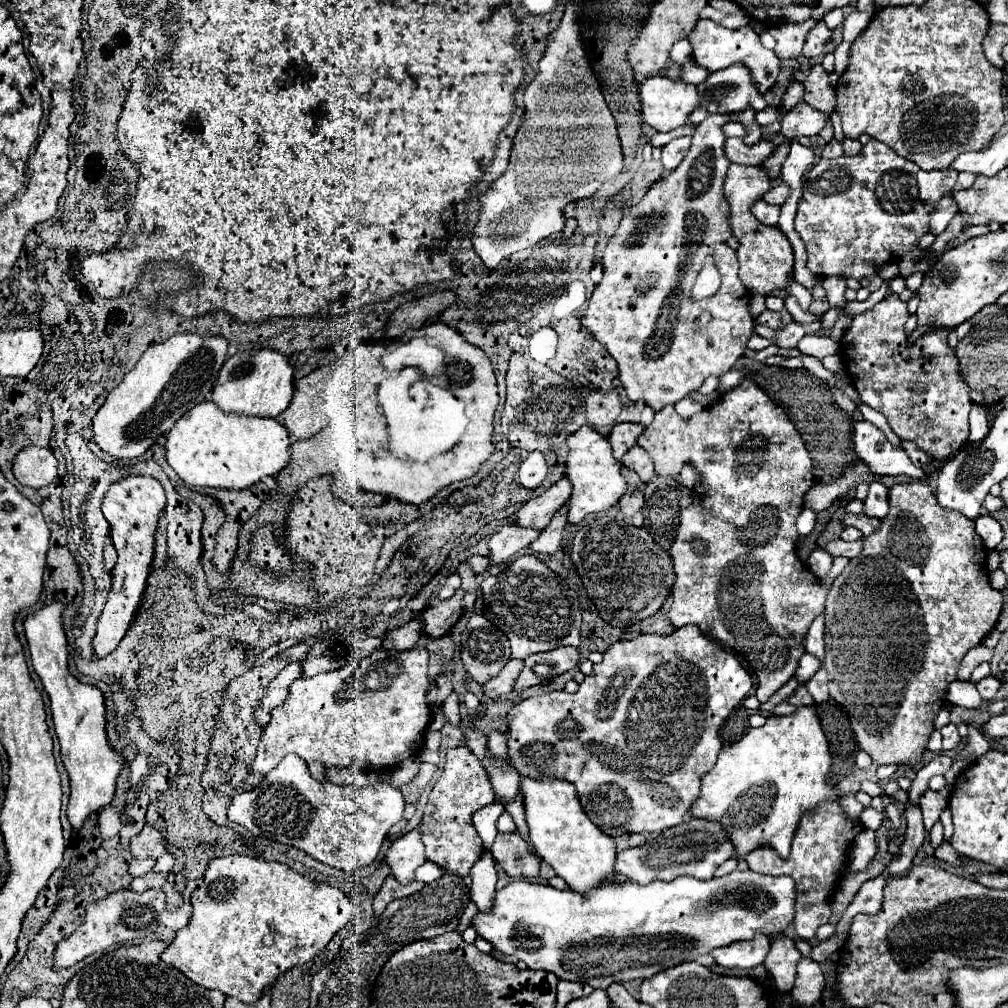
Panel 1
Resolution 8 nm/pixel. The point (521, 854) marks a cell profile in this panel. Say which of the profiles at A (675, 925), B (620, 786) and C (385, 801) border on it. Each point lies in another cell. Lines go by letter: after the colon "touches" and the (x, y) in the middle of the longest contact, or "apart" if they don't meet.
A: touches (521, 878)
B: apart
C: apart

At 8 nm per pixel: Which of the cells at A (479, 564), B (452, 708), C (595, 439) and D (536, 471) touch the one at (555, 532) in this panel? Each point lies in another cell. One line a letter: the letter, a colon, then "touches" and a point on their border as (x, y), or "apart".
A: apart
B: apart
C: touches (566, 514)
D: apart

